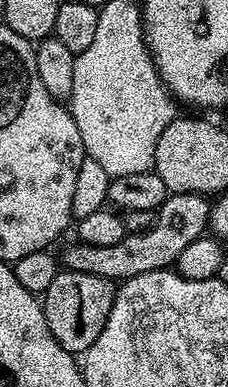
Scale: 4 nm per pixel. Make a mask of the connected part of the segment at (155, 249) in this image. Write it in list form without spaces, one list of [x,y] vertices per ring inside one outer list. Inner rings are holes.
[[[174,193],[155,210],[152,225],[141,233],[128,233],[114,247],[94,247],[83,243],[68,245],[62,253],[65,270],[86,275],[98,275],[102,279],[119,283],[129,281],[134,275],[146,275],[146,271],[172,269],[176,260],[194,243],[194,239],[205,236],[209,228],[210,201],[199,193]]]

